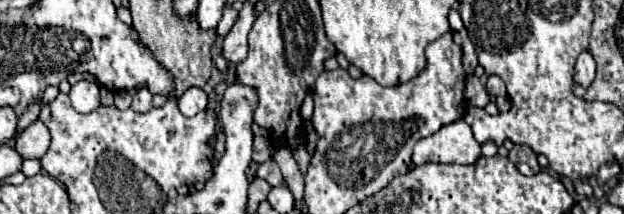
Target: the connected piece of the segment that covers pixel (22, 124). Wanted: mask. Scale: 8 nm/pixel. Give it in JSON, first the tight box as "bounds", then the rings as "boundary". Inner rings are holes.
{"bounds":[16,101,40,137],"boundary":[[[36,101],[34,105],[30,105],[30,107],[26,109],[26,113],[18,119],[18,125],[16,125],[16,137],[18,137],[30,123],[34,123],[34,121],[38,119],[38,113],[40,113],[40,101]]]}

